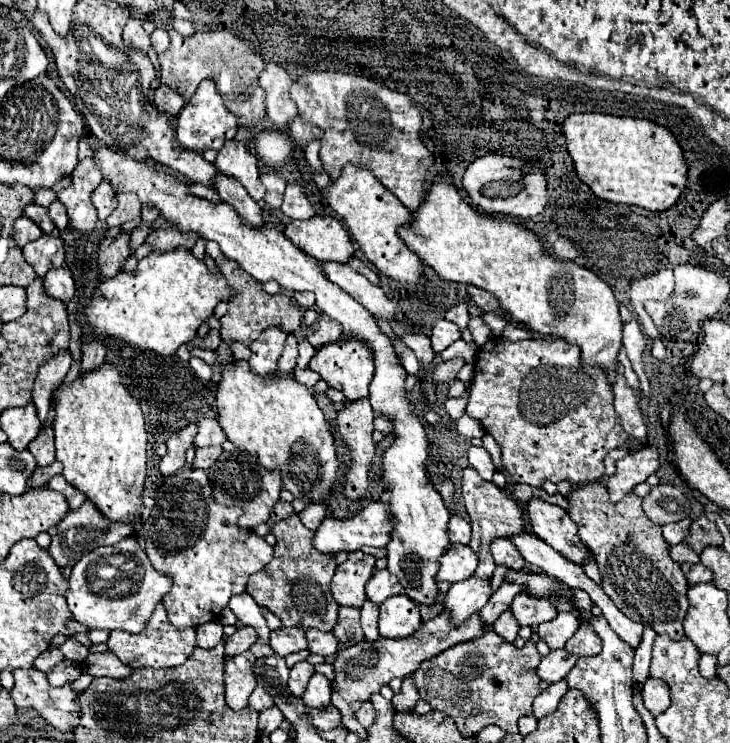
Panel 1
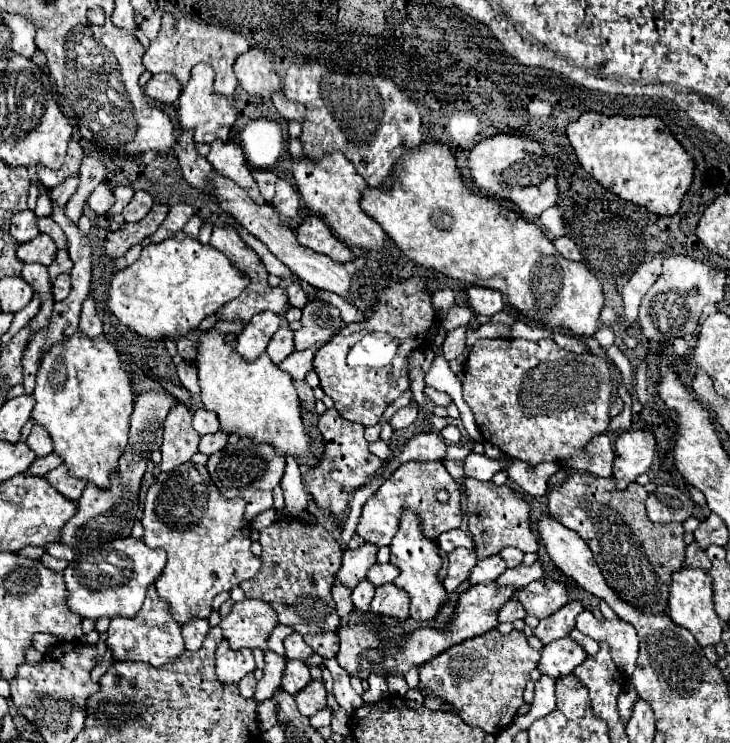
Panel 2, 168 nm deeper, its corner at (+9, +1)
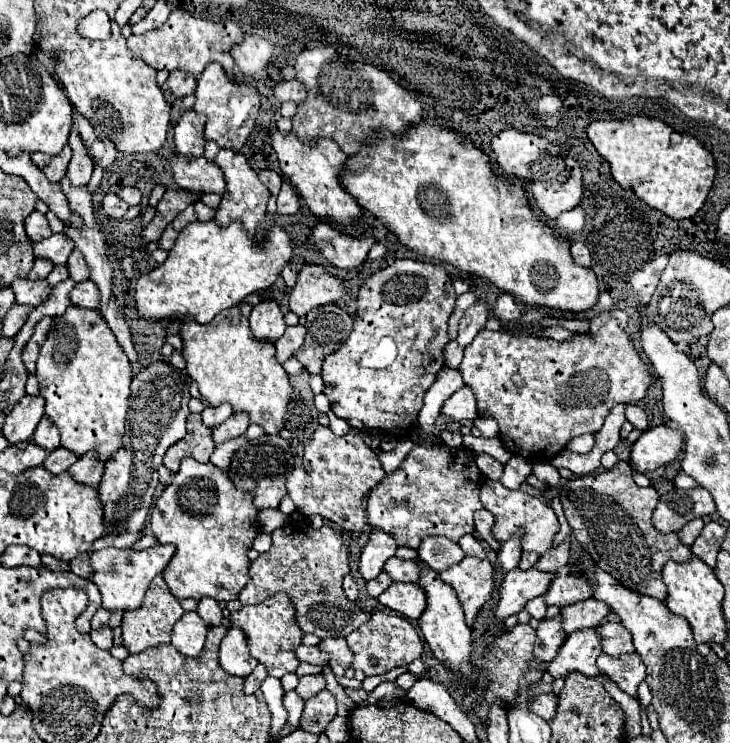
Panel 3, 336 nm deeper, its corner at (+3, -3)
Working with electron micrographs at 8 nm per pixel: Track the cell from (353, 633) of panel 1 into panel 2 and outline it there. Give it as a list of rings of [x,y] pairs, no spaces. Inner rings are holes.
[[[334,585],[332,587],[332,597],[334,597],[334,603],[336,603],[336,613],[342,619],[348,619],[348,615],[354,609],[354,605],[350,601],[350,591],[346,587],[342,587],[342,585]]]

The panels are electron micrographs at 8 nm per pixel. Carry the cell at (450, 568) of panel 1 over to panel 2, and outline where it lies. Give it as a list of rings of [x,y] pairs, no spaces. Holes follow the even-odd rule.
[[[456,549],[452,553],[448,553],[448,575],[442,581],[446,591],[452,593],[462,581],[468,579],[470,569],[476,565],[476,555],[470,549]]]

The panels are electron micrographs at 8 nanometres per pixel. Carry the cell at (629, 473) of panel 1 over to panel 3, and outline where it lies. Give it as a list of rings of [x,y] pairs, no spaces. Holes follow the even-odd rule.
[[[656,425],[646,429],[632,445],[630,461],[640,471],[654,471],[678,457],[684,447],[682,429],[670,425]]]

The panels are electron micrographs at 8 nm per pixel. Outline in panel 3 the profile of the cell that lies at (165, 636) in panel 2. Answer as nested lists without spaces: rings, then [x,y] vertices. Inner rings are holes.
[[[156,575],[146,591],[142,607],[138,607],[134,611],[124,611],[124,619],[122,619],[124,647],[130,653],[142,653],[148,647],[156,647],[160,643],[170,643],[172,627],[174,627],[176,619],[180,619],[182,615],[184,615],[184,609],[180,607],[180,601],[170,593],[164,577]]]

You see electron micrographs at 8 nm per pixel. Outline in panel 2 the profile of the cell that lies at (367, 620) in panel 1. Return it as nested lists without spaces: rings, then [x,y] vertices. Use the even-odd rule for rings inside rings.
[[[368,579],[360,581],[358,587],[352,591],[352,601],[354,601],[354,607],[356,611],[360,613],[366,613],[370,609],[370,603],[372,603],[372,597],[374,597],[374,587]]]

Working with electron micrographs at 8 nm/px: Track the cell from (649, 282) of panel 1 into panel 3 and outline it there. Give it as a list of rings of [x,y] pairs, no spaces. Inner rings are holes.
[[[658,255],[656,259],[644,263],[640,269],[636,269],[632,273],[630,285],[636,291],[636,295],[638,295],[642,305],[648,305],[658,281],[660,281],[660,275],[662,275],[666,263],[668,263],[668,255]]]

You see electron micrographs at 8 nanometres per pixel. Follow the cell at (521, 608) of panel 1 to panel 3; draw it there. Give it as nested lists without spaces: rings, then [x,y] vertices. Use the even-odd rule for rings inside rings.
[[[564,575],[564,577],[556,577],[548,591],[546,591],[546,603],[548,605],[558,605],[558,607],[566,607],[584,599],[592,597],[592,587],[588,583],[586,575]]]

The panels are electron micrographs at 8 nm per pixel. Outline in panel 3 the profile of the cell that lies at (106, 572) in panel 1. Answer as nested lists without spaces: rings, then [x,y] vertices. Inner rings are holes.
[[[154,545],[146,551],[134,551],[134,549],[102,549],[96,551],[90,559],[94,565],[94,577],[92,581],[98,585],[100,593],[102,593],[102,607],[106,609],[134,609],[142,605],[144,593],[148,589],[148,585],[152,583],[152,579],[164,571],[164,567],[170,563],[172,555],[174,555],[176,547],[174,545]]]

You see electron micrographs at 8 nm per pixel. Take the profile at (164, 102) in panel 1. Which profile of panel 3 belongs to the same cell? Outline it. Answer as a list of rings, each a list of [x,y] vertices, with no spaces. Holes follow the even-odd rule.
[[[172,71],[168,77],[168,89],[174,97],[184,97],[196,91],[196,75],[184,71]]]

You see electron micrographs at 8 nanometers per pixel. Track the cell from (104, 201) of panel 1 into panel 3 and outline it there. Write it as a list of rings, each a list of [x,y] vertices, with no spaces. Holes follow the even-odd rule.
[[[108,193],[108,195],[104,197],[104,201],[102,201],[102,209],[104,209],[106,215],[110,215],[110,217],[114,217],[114,219],[120,219],[120,217],[124,217],[128,205],[126,205],[126,201],[122,201],[118,195]]]

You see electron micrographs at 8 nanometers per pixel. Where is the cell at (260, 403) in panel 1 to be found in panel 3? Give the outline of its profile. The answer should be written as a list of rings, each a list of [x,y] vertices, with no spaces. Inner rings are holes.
[[[240,307],[216,315],[208,325],[194,323],[194,319],[182,319],[180,337],[184,341],[182,357],[188,375],[198,383],[202,397],[210,405],[230,403],[236,413],[248,413],[250,423],[264,427],[270,435],[284,427],[292,393],[288,375],[274,357],[274,345],[252,335],[248,319],[240,313]]]

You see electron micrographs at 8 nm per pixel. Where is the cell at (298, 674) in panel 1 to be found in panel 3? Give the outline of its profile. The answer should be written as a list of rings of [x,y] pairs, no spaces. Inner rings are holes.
[[[318,673],[318,675],[306,675],[306,677],[300,679],[300,683],[296,687],[296,693],[306,701],[312,695],[320,693],[324,687],[326,687],[326,679],[324,679],[322,673]]]

